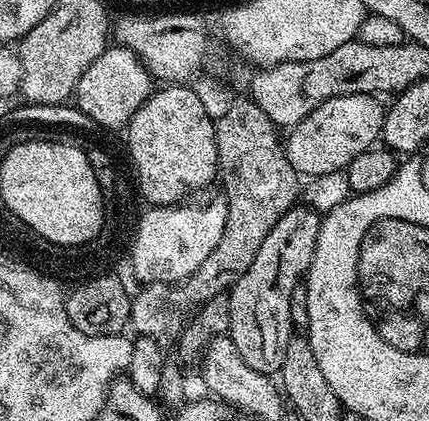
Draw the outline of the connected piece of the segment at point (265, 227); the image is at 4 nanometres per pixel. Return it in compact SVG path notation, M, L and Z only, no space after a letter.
M244 99L243 102L232 104L225 115L214 118L215 138L217 139L217 159L219 160L218 180L223 180L222 196L227 200L227 218L225 219L224 234L221 235L217 247L201 265L193 271L191 277L178 284L167 284L165 282L153 282L144 284L131 299L131 319L129 329L132 334L140 337L153 339L158 345L164 347L174 346L179 340L179 336L185 331L185 322L181 320L183 309L189 311L189 303L195 301L199 306L204 305L215 295L227 293L231 286L249 271L249 263L257 259L257 251L261 251L261 243L265 243L265 235L273 231L273 223L285 215L292 205L296 204L301 197L301 177L296 173L287 158L287 150L281 140L280 130L257 107L254 101Z

